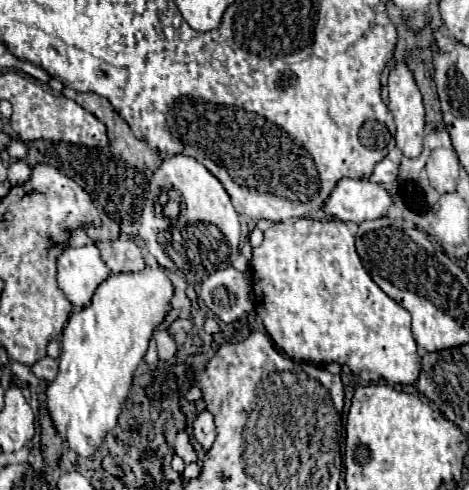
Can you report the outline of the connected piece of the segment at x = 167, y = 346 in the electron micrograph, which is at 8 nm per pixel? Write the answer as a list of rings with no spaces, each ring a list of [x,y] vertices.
[[[158,331],[154,335],[154,341],[156,341],[156,347],[158,347],[158,355],[162,355],[162,353],[176,353],[176,343],[170,337],[168,331]]]

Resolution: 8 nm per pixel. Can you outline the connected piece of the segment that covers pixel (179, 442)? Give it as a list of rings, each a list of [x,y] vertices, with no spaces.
[[[180,431],[178,437],[176,437],[174,453],[176,453],[178,457],[182,457],[184,463],[194,463],[194,461],[198,459],[198,457],[196,457],[196,451],[194,451],[194,447],[190,445],[190,439],[188,439],[188,435],[186,435],[184,431]]]

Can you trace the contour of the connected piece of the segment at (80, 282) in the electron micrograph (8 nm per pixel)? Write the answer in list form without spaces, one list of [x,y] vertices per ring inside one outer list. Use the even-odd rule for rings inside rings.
[[[94,245],[80,249],[66,247],[58,257],[58,287],[76,309],[90,303],[92,293],[108,275],[112,275],[112,271],[102,263]]]

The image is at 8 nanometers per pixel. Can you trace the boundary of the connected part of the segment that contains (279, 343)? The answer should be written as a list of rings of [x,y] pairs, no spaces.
[[[294,219],[276,223],[264,233],[260,247],[252,249],[254,307],[266,333],[276,347],[292,361],[306,363],[340,363],[348,365],[354,375],[368,383],[412,385],[420,375],[420,353],[410,331],[410,313],[390,299],[366,273],[354,247],[354,235],[342,221]]]

